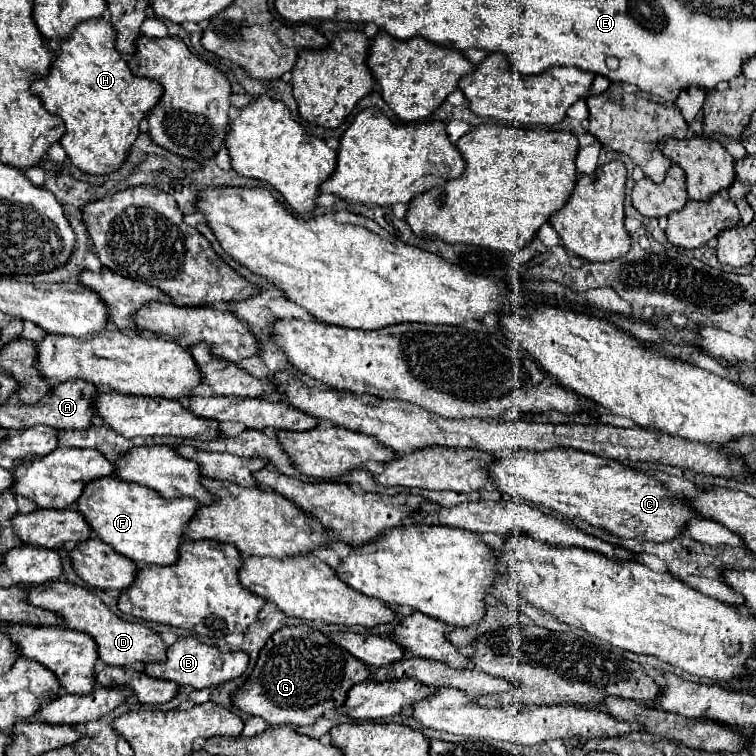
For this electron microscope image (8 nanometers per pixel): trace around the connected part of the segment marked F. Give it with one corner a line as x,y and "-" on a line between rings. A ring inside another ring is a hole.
107,476
91,480
75,506
85,516
91,530
117,554
133,560
135,564
167,566
177,560
183,528
195,514
199,502
191,498
161,498
151,488

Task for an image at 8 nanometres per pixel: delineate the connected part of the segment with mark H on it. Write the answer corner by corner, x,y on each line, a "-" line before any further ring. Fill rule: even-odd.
91,18
77,24
71,36
59,42
61,50
53,58
47,76
35,78
33,80
35,84
31,84
31,92
43,100
45,108
63,118
65,134
61,138
61,146
67,152
69,160
79,170
89,174
109,174
121,166
129,146
139,134
139,120
145,118
145,112
149,112
157,104
163,92
163,88
157,82
135,76
115,50
113,42
115,42
115,30
103,18

